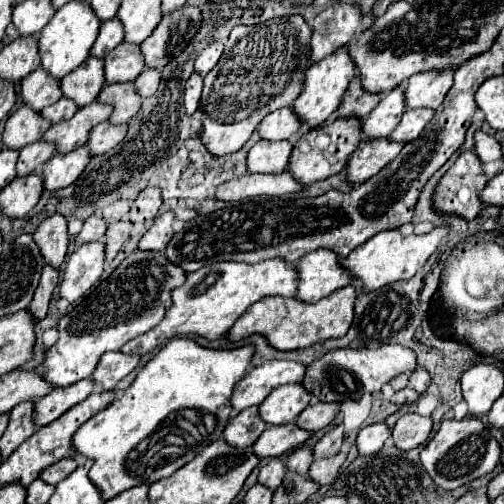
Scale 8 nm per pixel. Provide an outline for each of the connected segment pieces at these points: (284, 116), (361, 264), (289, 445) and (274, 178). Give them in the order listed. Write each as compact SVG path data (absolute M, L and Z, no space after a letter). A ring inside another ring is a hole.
M283 107L283 109L277 109L277 111L269 113L269 115L261 121L259 133L261 133L263 139L279 141L279 139L289 139L289 137L295 135L301 127L303 127L301 117L297 117L297 115L293 113L293 109Z
M439 225L425 235L407 235L407 237L403 237L399 229L387 229L373 235L373 239L357 247L357 251L351 251L341 263L343 267L349 269L349 273L355 279L363 281L363 291L371 291L371 289L413 277L425 265L429 255L439 247L441 239L447 233L449 233L449 225Z
M295 423L289 425L277 425L267 427L261 437L253 445L253 453L257 457L279 457L287 451L303 447L315 433L295 427Z
M289 171L281 173L249 173L243 177L237 177L233 181L225 181L217 189L217 199L223 201L241 201L245 197L281 197L287 193L299 193L303 191L303 185L295 181L295 177Z

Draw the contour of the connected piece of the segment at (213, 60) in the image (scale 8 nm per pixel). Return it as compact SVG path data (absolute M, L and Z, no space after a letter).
M221 41L211 43L211 45L195 59L195 71L201 73L201 75L205 75L207 71L211 71L211 67L217 65L221 53L223 53L223 43L221 43Z

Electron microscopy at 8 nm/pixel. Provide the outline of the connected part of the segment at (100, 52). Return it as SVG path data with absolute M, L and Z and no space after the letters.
M117 19L105 21L99 27L99 35L97 41L91 47L91 57L103 59L113 47L117 47L123 41L123 31L121 31L121 23L117 23Z

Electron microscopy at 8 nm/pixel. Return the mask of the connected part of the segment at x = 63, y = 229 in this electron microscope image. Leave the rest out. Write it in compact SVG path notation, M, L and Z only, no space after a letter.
M55 213L41 221L39 229L33 233L33 239L41 247L45 261L53 267L59 267L65 261L67 247L69 247L69 233L67 233L67 219L61 213Z

